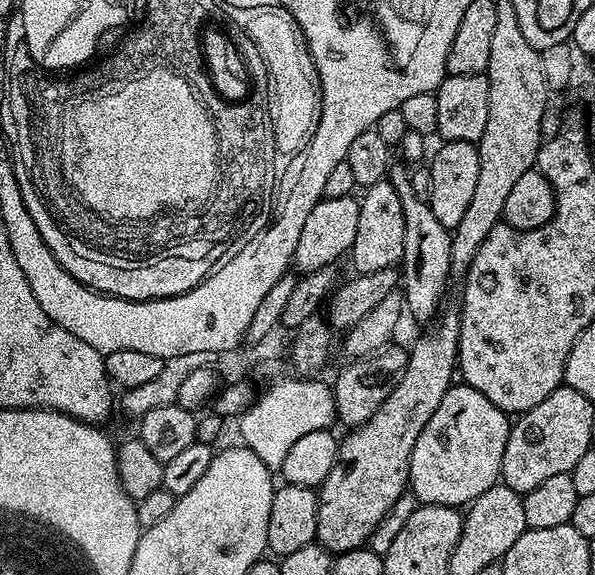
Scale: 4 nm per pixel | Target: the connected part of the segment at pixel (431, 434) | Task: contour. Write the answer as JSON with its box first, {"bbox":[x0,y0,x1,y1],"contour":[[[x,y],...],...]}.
{"bbox":[408,383,510,507],"contour":[[[463,383],[453,384],[442,395],[438,411],[422,427],[410,455],[408,489],[421,505],[467,507],[500,481],[502,455],[510,428],[509,414],[503,413],[482,391]]]}

